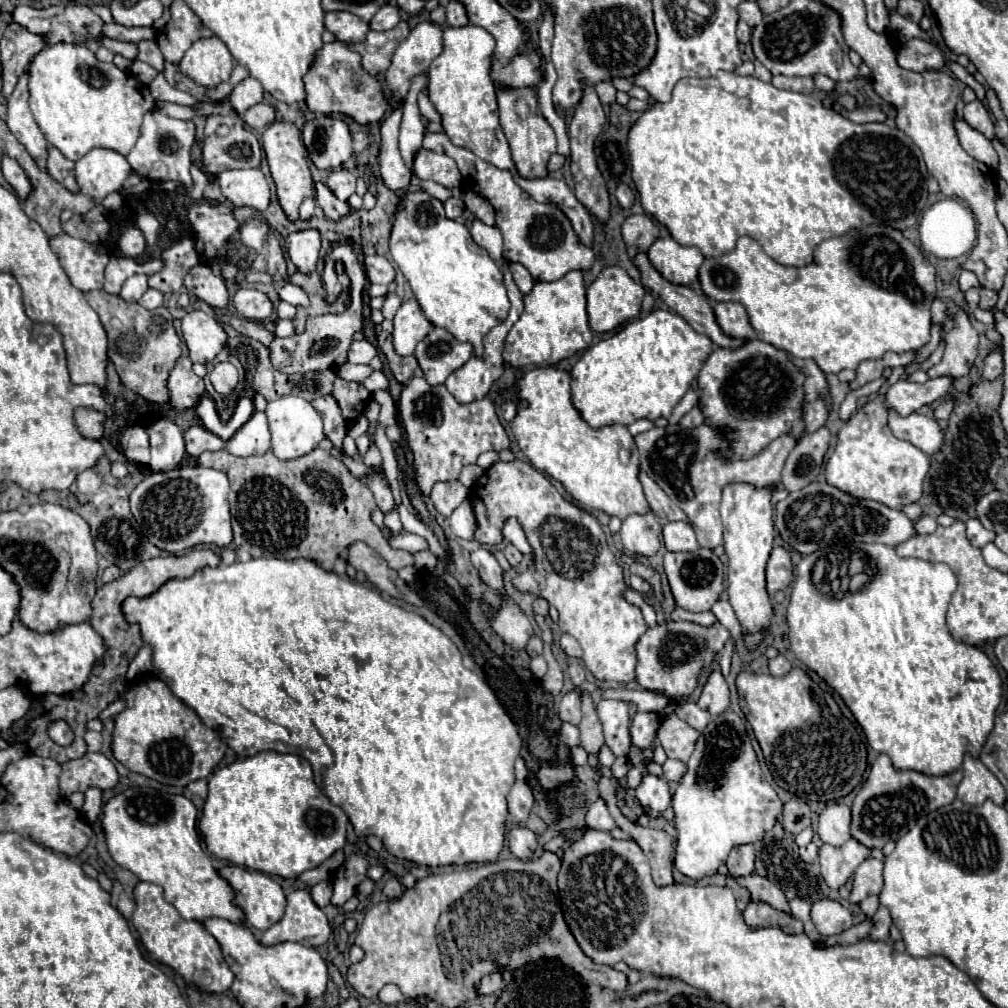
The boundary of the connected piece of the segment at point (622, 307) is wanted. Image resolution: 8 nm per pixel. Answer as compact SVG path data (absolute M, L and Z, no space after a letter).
M609 266L605 268L597 280L587 288L587 316L593 332L611 332L617 326L625 324L631 318L637 318L641 312L641 302L645 296L645 288L635 282L623 268Z

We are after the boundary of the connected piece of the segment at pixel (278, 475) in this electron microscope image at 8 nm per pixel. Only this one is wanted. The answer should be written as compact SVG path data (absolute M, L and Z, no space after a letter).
M315 448L313 452L287 462L277 460L273 452L237 458L227 450L219 450L203 452L199 464L227 474L231 482L231 516L237 520L233 524L233 542L243 550L245 538L245 550L253 558L307 558L317 560L325 570L333 570L339 554L347 550L351 542L363 540L389 564L389 568L401 570L403 566L413 566L413 556L405 550L393 550L381 530L371 522L371 510L377 508L373 492L369 492L369 488L327 450Z

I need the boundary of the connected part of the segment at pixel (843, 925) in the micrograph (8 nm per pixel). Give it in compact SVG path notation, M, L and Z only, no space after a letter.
M829 898L827 900L819 900L819 902L813 904L811 918L813 918L815 930L821 936L841 934L843 930L849 930L853 926L851 912L847 908L843 908L839 902L829 900Z

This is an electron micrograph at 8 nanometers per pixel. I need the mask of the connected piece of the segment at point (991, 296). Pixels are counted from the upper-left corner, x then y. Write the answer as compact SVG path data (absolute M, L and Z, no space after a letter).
M981 288L979 306L985 310L991 310L998 301L998 293L987 288Z

